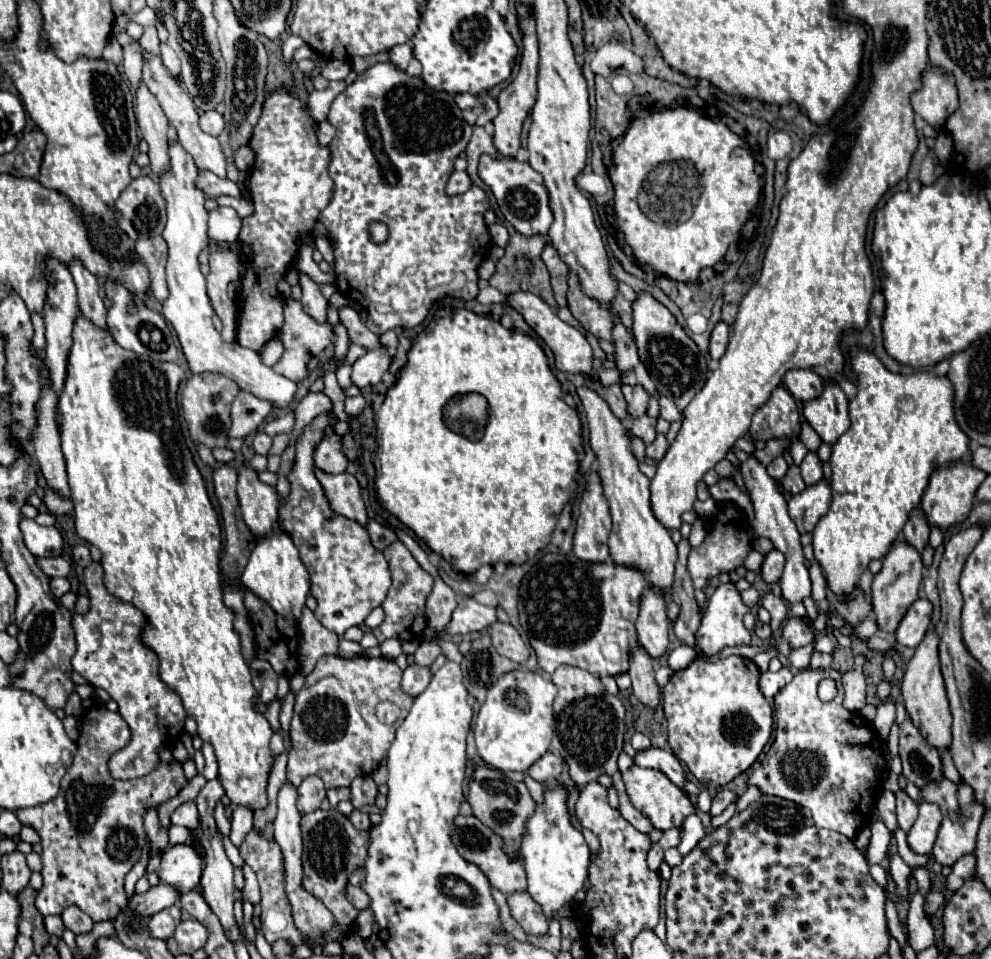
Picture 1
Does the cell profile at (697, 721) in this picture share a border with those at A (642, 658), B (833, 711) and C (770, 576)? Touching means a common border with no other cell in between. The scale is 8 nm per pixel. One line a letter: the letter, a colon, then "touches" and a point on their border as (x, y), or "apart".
A: touches (661, 696)
B: touches (773, 710)
C: apart

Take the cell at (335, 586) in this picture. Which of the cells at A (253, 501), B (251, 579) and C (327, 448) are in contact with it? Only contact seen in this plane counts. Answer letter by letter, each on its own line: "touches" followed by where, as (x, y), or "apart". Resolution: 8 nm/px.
A: touches (278, 513)
B: touches (300, 559)
C: touches (315, 451)

